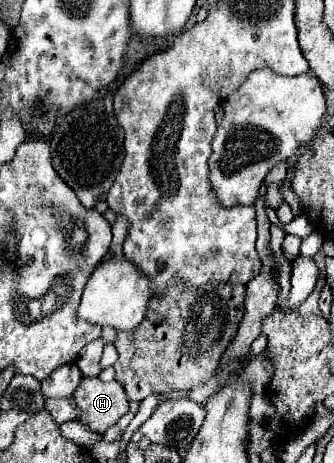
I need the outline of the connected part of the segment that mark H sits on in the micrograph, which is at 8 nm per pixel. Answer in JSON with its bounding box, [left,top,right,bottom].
[72,377,128,435]

